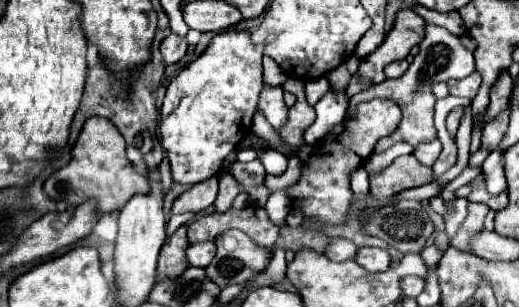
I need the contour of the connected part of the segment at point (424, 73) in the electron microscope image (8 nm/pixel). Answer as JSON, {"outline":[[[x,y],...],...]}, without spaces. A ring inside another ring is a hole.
{"outline":[[[428,25],[426,27],[426,37],[420,43],[420,51],[414,57],[412,65],[408,67],[408,71],[400,77],[400,79],[386,79],[378,85],[372,85],[370,89],[354,95],[350,99],[350,107],[348,107],[348,117],[354,115],[354,105],[368,101],[372,97],[388,97],[394,99],[400,109],[402,109],[402,123],[398,127],[398,131],[394,131],[394,135],[390,139],[382,139],[382,143],[378,143],[376,153],[382,153],[384,149],[388,149],[390,145],[398,143],[398,141],[406,141],[412,147],[416,147],[418,143],[428,143],[436,137],[436,129],[434,129],[434,103],[436,97],[430,95],[430,85],[440,83],[440,81],[448,81],[448,79],[464,79],[470,73],[476,71],[476,63],[474,63],[474,55],[472,51],[468,51],[458,35],[452,35],[448,29],[438,27],[438,25]]]}

